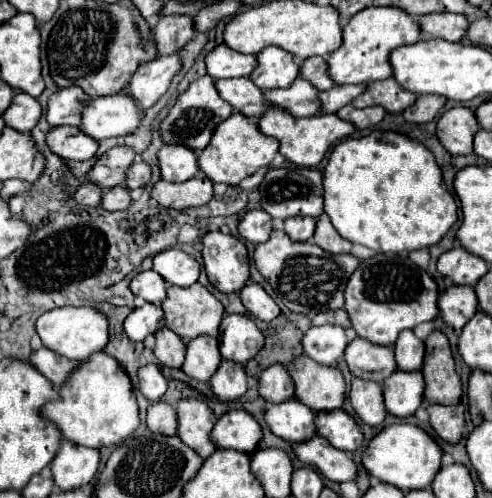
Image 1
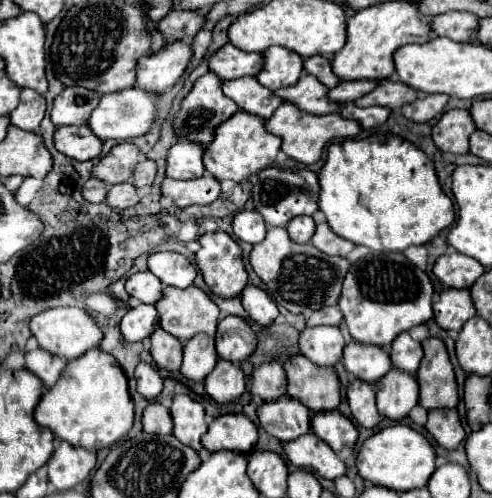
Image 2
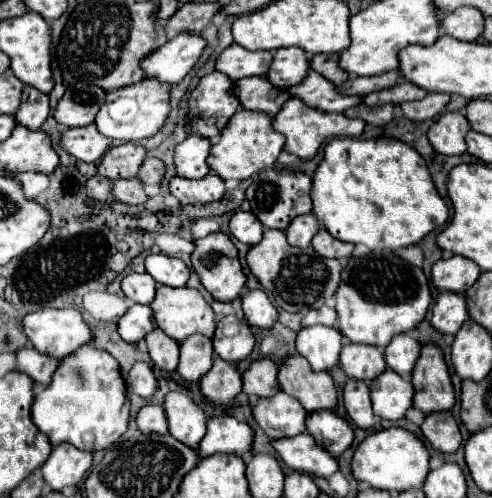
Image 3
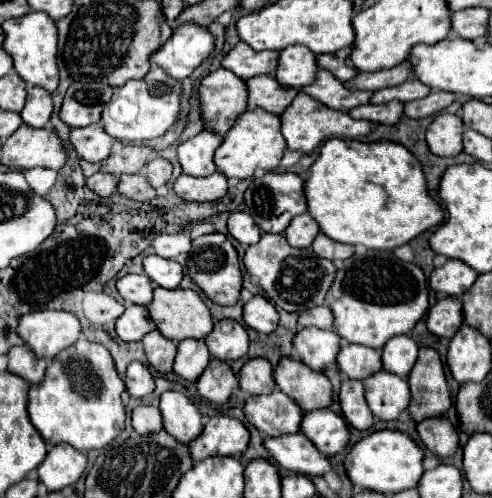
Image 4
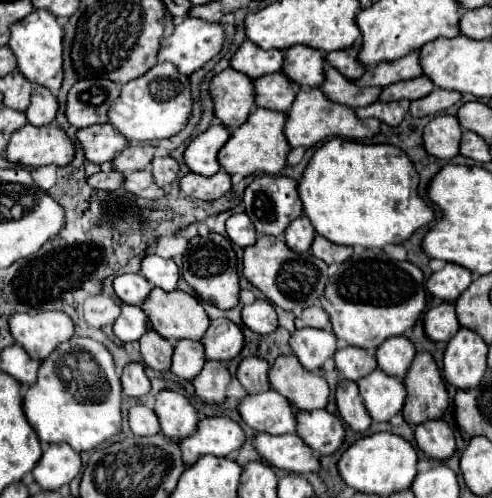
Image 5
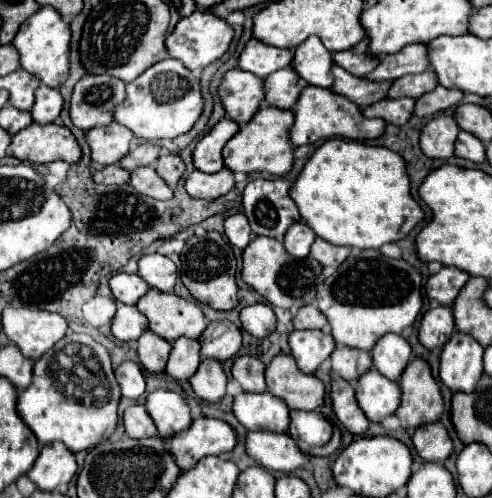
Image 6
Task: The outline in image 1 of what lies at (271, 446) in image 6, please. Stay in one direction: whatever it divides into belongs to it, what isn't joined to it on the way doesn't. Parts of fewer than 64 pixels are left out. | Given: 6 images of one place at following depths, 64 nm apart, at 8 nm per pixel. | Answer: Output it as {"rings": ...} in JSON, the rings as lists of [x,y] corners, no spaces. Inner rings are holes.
{"rings":[[[314,436],[308,442],[296,444],[294,452],[304,464],[318,468],[318,472],[332,482],[348,482],[358,476],[358,466],[352,456],[334,448],[324,436]]]}

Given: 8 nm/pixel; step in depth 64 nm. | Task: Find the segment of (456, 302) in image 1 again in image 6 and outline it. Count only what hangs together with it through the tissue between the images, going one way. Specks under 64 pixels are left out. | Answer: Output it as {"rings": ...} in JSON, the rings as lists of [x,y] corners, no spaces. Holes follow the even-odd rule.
{"rings":[[[438,306],[430,308],[420,322],[420,342],[434,350],[438,346],[444,346],[454,332],[454,316],[450,306]]]}

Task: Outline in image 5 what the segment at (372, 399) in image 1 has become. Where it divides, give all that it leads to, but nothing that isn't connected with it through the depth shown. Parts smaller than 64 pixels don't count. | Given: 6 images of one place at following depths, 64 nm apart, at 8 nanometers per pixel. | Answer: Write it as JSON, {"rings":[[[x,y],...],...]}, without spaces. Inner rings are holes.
{"rings":[[[340,378],[338,388],[336,388],[336,402],[338,402],[338,412],[342,420],[356,432],[366,432],[372,424],[372,418],[368,416],[368,410],[362,404],[358,384],[346,378]]]}

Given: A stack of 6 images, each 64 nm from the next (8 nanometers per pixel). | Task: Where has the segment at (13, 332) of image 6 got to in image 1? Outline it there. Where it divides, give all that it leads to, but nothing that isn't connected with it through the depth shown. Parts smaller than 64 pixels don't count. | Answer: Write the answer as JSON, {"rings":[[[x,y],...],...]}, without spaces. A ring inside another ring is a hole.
{"rings":[[[64,306],[42,314],[36,322],[36,332],[46,348],[52,348],[60,356],[86,362],[88,356],[102,352],[108,344],[108,318],[92,306]]]}

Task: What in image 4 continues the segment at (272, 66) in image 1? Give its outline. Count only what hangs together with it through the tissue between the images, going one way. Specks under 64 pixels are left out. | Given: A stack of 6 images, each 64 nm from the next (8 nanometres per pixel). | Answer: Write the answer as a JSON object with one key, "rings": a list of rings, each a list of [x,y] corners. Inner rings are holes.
{"rings":[[[288,46],[278,52],[274,78],[286,88],[304,88],[304,84],[312,80],[312,72],[316,70],[316,56],[312,56],[308,48]]]}

